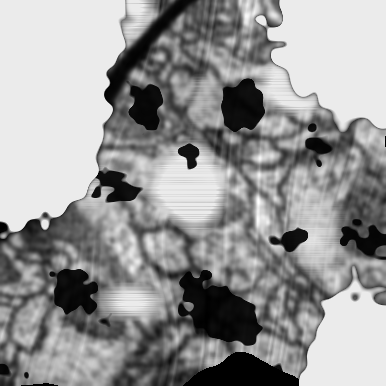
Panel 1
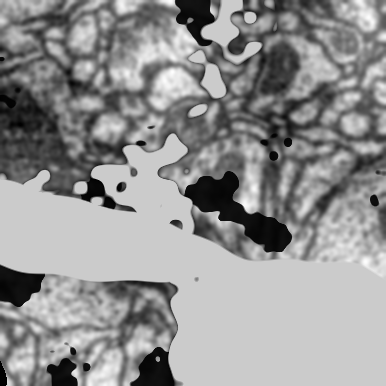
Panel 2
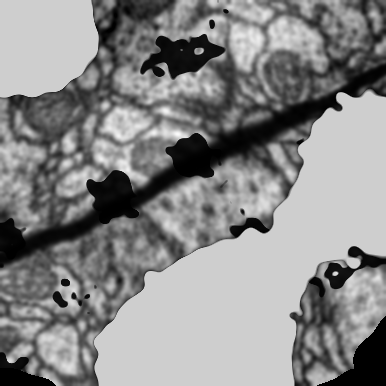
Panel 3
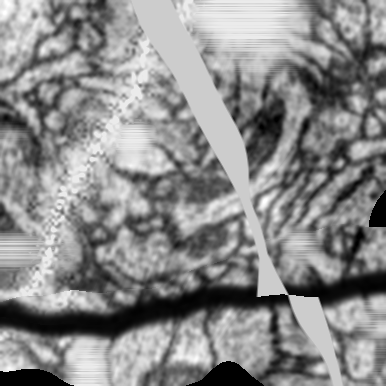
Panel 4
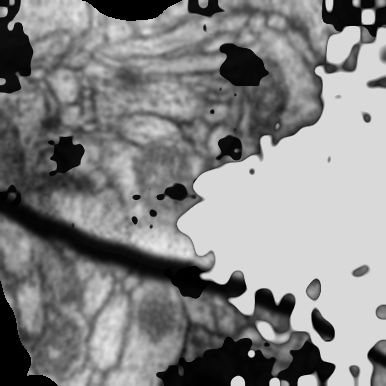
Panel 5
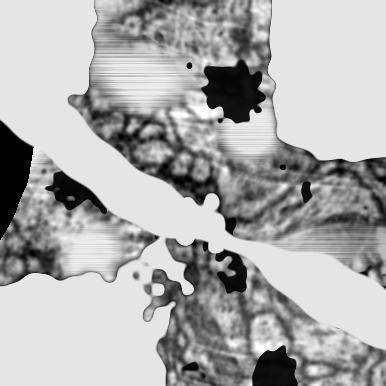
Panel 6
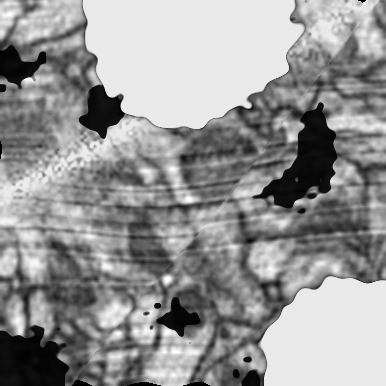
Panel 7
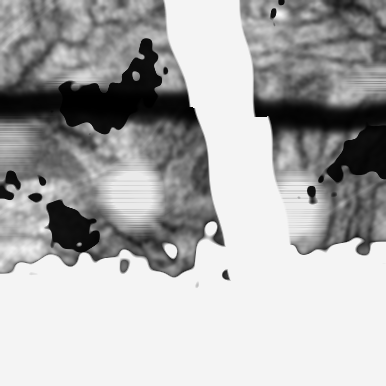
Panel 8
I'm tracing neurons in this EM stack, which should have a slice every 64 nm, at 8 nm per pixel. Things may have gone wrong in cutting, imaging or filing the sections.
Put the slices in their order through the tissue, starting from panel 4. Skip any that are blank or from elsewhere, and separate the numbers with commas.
4, 8, 2, 5, 7, 1, 6, 3

